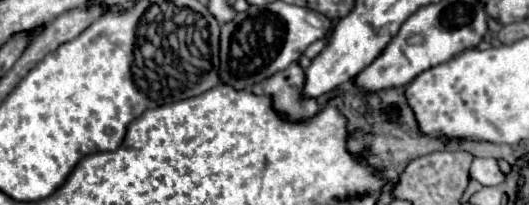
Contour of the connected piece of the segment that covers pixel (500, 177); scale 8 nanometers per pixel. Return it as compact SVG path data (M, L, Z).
M473 158L469 176L482 185L489 185L489 182L502 182L505 180L505 174L499 170L495 158Z

